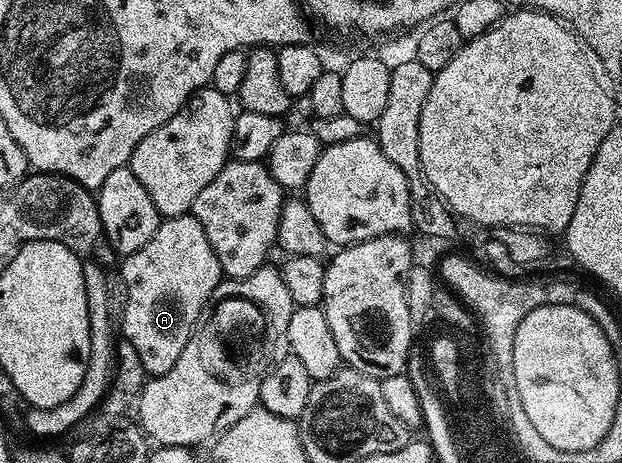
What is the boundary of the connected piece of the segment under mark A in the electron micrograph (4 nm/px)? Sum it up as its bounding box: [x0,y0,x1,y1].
[121,215,221,377]

